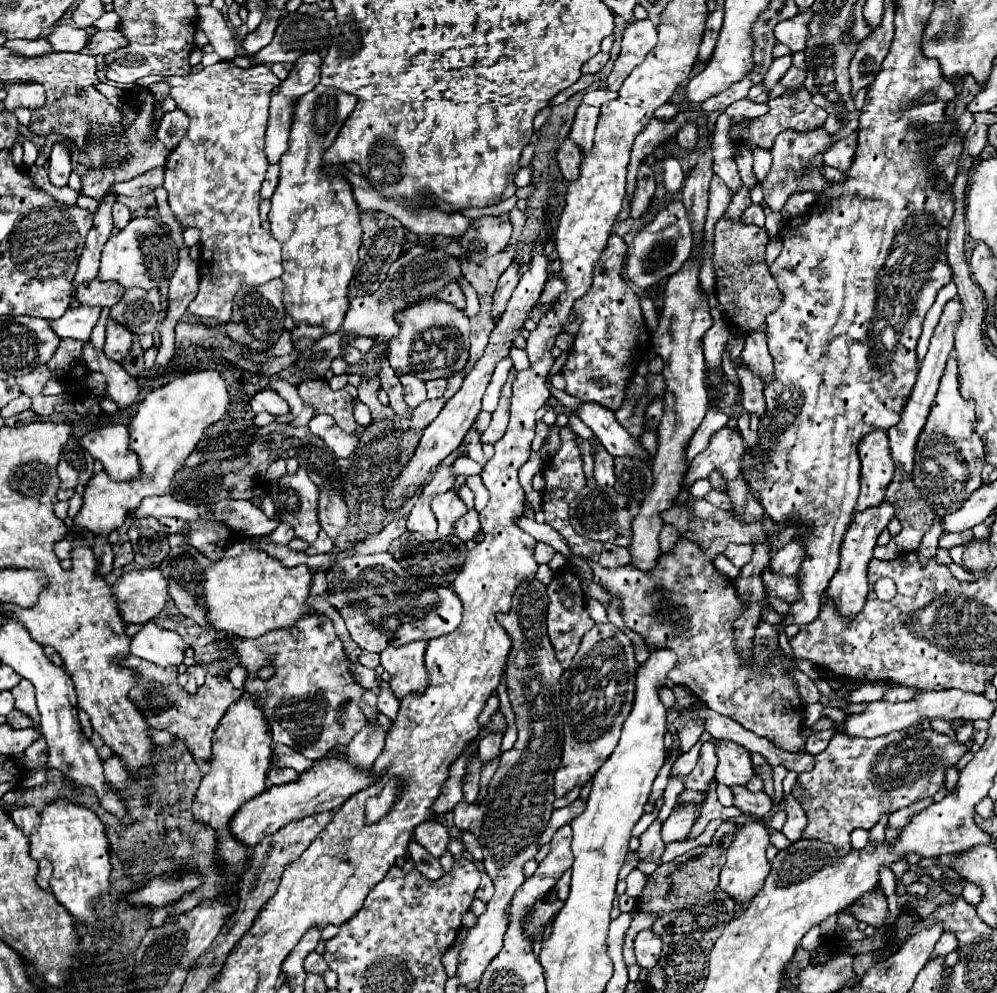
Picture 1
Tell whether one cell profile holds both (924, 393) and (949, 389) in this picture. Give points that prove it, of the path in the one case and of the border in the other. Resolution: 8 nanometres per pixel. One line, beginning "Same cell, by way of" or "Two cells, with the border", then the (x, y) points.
Two cells, with the border (912, 472), (919, 435), (927, 422), (933, 401), (938, 393), (948, 358), (953, 354)

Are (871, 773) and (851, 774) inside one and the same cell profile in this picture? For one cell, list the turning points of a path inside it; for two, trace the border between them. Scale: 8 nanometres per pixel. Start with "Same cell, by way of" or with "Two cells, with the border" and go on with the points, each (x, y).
Same cell, by way of (861, 775)

